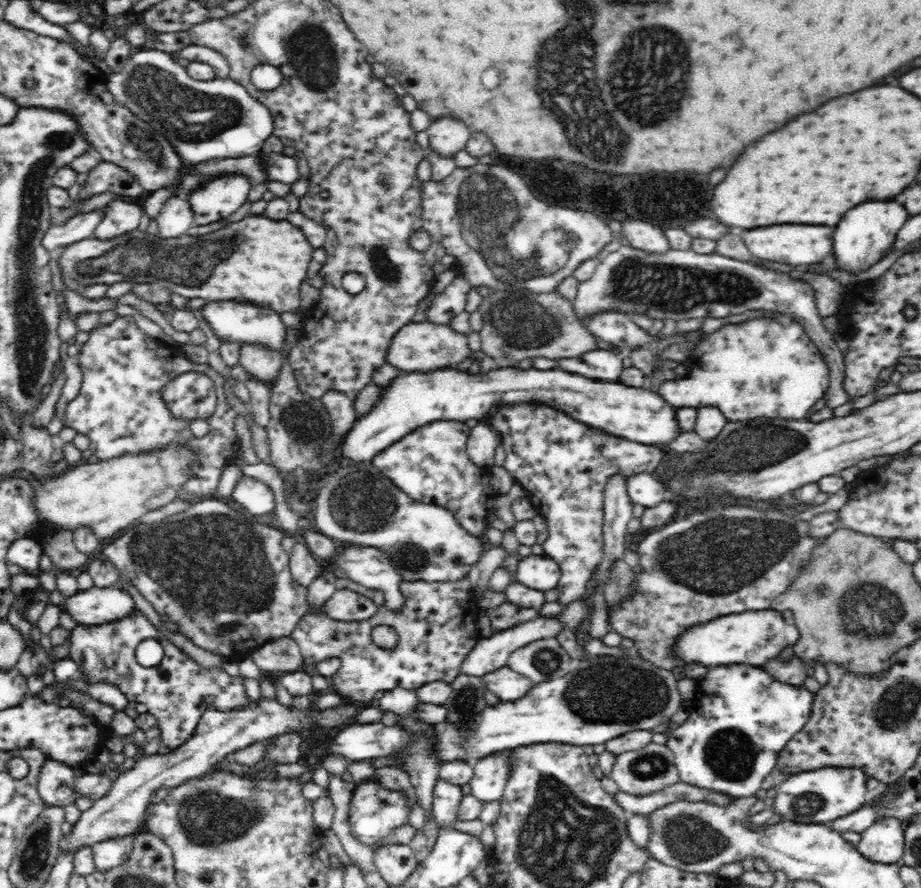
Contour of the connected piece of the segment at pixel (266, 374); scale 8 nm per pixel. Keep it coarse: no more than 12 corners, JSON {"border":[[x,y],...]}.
{"border":[[261,343],[240,344],[240,365],[270,385],[284,356]]}

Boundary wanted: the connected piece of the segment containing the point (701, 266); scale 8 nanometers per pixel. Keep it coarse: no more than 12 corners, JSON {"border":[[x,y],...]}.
{"border":[[620,246],[579,284],[584,325],[778,310],[829,366],[820,405],[852,402],[844,358],[802,279],[716,252]]}

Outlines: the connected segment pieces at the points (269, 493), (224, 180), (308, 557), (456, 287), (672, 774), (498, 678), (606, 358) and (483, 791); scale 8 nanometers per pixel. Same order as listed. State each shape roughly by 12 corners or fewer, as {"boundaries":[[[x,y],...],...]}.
{"boundaries":[[[243,475],[232,498],[254,516],[274,510],[274,492]],[[218,172],[185,197],[193,225],[231,216],[248,200],[251,178]],[[299,539],[289,568],[294,581],[307,588],[324,565]],[[456,271],[432,300],[427,320],[449,326],[465,311],[470,281]],[[653,741],[617,754],[620,791],[653,793],[680,781],[674,753]],[[507,666],[485,674],[488,690],[506,703],[536,684]],[[592,350],[560,359],[555,367],[593,379],[618,382],[622,357]],[[510,751],[476,761],[471,794],[500,800],[513,762]]]}

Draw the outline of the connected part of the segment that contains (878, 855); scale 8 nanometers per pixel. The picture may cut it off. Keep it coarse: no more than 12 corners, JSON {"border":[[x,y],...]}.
{"border":[[897,818],[877,820],[856,847],[871,861],[899,863],[904,830]]}

